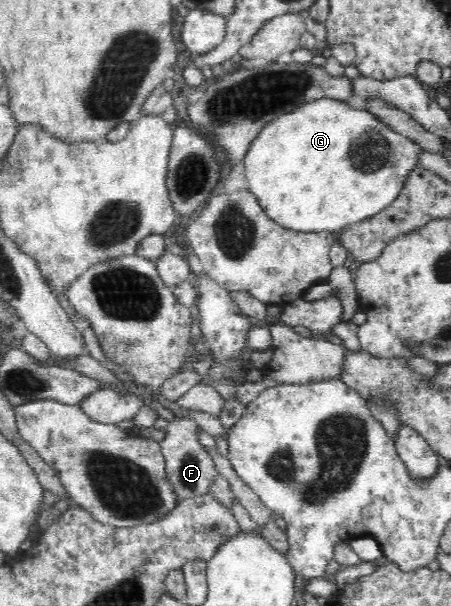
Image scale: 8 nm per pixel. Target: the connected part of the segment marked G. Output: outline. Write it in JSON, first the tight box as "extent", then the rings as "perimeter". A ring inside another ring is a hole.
{"extent":[242,98,426,234],"perimeter":[[[334,98],[319,99],[300,105],[291,113],[280,115],[275,121],[267,124],[266,127],[267,129],[263,128],[250,143],[249,151],[247,151],[247,155],[242,161],[245,168],[245,179],[249,184],[248,189],[256,196],[267,217],[287,229],[303,233],[329,231],[338,234],[348,225],[357,224],[377,215],[379,212],[385,211],[399,197],[399,193],[407,183],[407,177],[420,165],[420,158],[426,153],[426,150],[422,149],[422,146],[415,142],[413,138],[405,137],[397,130],[391,129],[389,125],[379,121],[375,114],[369,113],[366,109],[355,109]]]}

